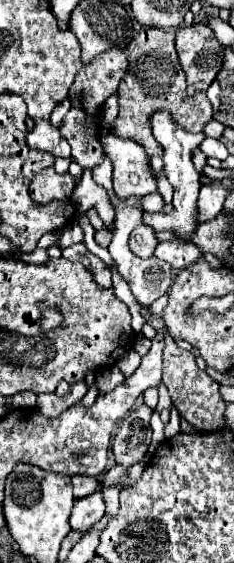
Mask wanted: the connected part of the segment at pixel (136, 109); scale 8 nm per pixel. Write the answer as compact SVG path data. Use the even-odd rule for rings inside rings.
M142 27L130 45L126 47L128 55L128 71L120 81L118 97L120 97L120 113L114 121L112 135L126 137L140 143L148 155L162 155L162 147L156 143L150 131L150 115L158 109L168 109L174 121L190 133L202 131L202 127L212 119L212 105L206 99L206 93L198 91L194 97L186 95L186 75L178 63L176 47L174 47L174 31Z

